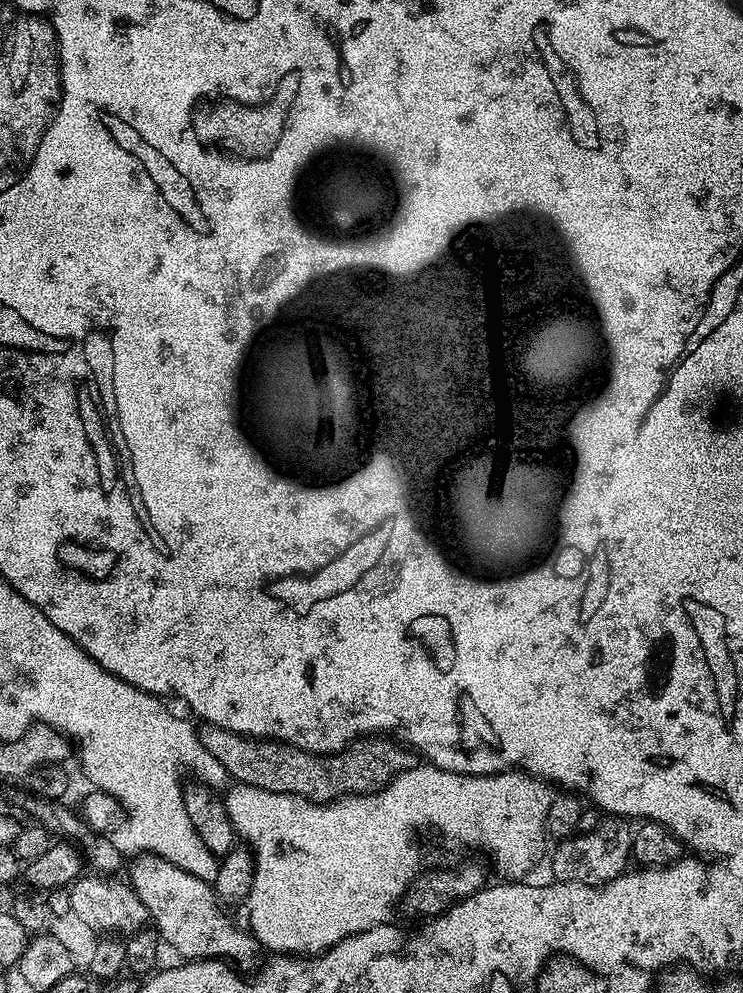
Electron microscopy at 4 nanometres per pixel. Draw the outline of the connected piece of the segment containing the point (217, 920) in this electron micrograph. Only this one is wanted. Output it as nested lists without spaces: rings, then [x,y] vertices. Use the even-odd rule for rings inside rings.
[[[151,854],[137,855],[137,860],[127,865],[127,879],[130,881],[131,888],[136,892],[138,898],[142,900],[142,905],[146,906],[148,919],[151,927],[155,928],[157,936],[165,945],[168,944],[180,955],[181,961],[190,960],[223,960],[235,966],[241,973],[252,974],[261,967],[260,952],[262,945],[251,931],[243,932],[232,921],[231,915],[222,907],[216,898],[216,889],[211,883],[202,878],[194,878],[186,870],[174,866],[174,862],[166,862],[161,856]]]

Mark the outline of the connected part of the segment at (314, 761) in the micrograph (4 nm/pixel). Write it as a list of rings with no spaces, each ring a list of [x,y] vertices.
[[[204,724],[199,729],[199,733],[202,746],[206,746],[206,750],[210,750],[210,754],[214,754],[218,762],[222,762],[222,766],[235,783],[258,786],[262,790],[271,792],[285,792],[291,796],[307,796],[308,799],[315,800],[317,804],[329,804],[330,801],[338,800],[342,796],[358,796],[375,792],[381,786],[389,784],[399,772],[416,768],[422,762],[421,757],[411,748],[401,746],[392,738],[360,738],[349,744],[344,751],[328,755],[303,752],[301,748],[287,742],[277,742],[267,738],[249,738],[247,735],[231,732],[213,724]]]

